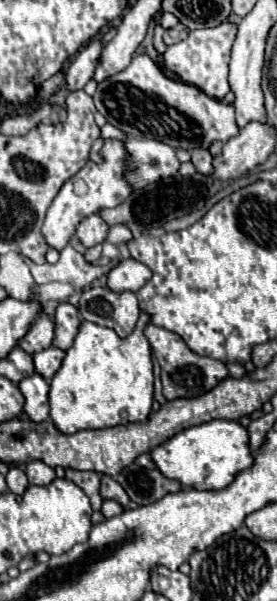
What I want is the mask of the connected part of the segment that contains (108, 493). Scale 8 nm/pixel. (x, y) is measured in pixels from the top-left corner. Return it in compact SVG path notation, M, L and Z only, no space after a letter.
M102 475L100 495L102 495L102 499L114 499L114 501L122 503L126 509L128 509L128 507L132 507L132 503L130 503L130 499L128 499L126 491L122 489L122 485L118 485L118 481L114 481L114 479L112 479L112 477L108 477L108 475Z

